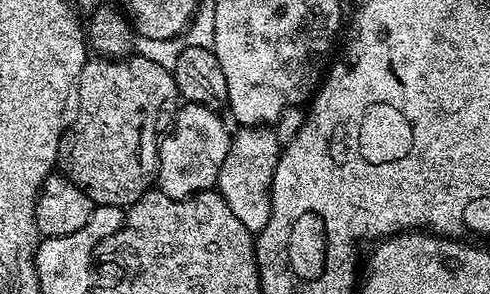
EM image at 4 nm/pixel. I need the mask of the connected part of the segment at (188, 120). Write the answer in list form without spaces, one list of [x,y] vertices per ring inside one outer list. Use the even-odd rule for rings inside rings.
[[[184,103],[173,117],[175,125],[168,136],[164,135],[159,141],[159,166],[157,169],[157,188],[166,196],[172,196],[174,200],[184,200],[187,196],[196,196],[199,192],[214,189],[219,182],[221,162],[225,162],[225,154],[231,149],[232,133],[227,132],[223,125],[220,113],[213,108],[207,108],[204,104]]]

